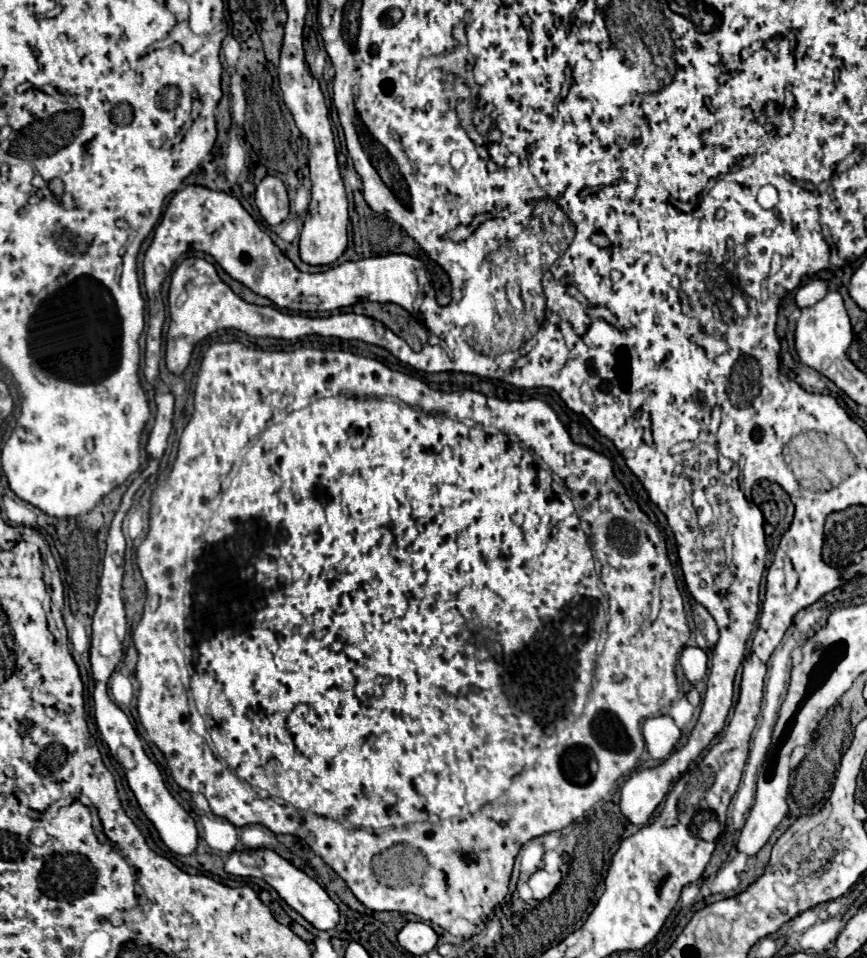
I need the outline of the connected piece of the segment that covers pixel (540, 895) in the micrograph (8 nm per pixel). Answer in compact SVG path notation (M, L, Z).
M536 871L530 879L528 879L528 885L530 889L534 891L534 899L536 901L542 901L546 897L552 895L552 891L558 887L558 883L562 881L562 873L556 871L556 873L548 873L548 871Z

